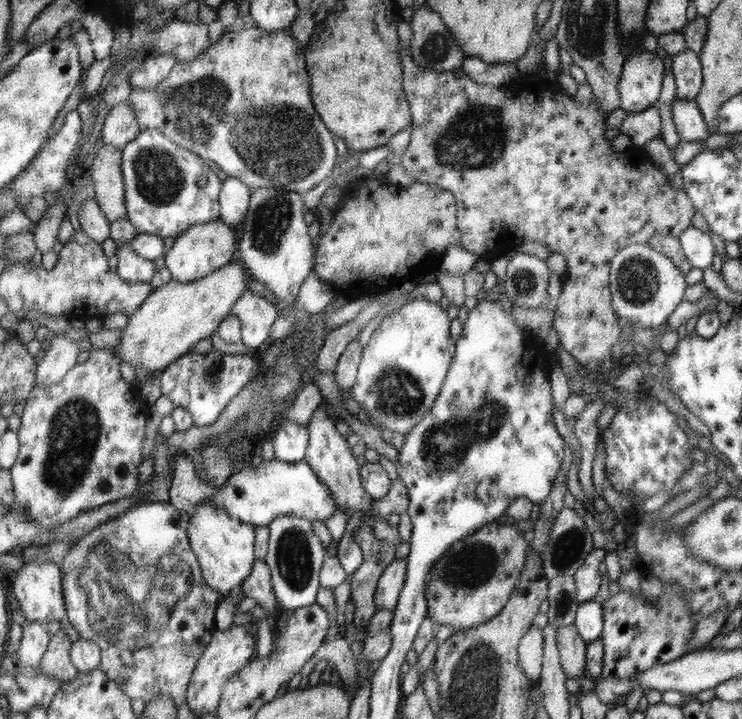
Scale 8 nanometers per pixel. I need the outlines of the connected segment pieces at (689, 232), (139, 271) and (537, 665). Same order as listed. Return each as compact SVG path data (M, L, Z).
M690 226L679 235L679 242L692 266L702 270L712 267L715 249L708 232Z
M117 242L116 254L117 269L120 276L128 282L150 282L153 274L157 272L154 261L140 258L129 242Z
M538 627L528 629L520 642L520 662L528 678L538 681L543 667L543 632Z

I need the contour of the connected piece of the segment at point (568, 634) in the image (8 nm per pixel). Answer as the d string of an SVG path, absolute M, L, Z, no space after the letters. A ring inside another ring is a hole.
M570 624L558 626L556 640L561 667L570 678L584 678L587 672L586 646L587 642L582 640L577 628Z

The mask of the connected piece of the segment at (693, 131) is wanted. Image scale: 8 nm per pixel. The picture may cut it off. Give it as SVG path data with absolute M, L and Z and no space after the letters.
M676 99L671 102L674 126L682 141L697 141L709 136L706 121L695 101Z

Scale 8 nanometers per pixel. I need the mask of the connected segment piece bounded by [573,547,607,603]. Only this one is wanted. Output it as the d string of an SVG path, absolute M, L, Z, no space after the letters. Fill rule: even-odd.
M594 548L586 557L584 564L573 574L575 585L577 586L578 602L592 600L599 595L600 584L602 584L602 576L598 571L600 562L604 560L607 553L604 548Z

